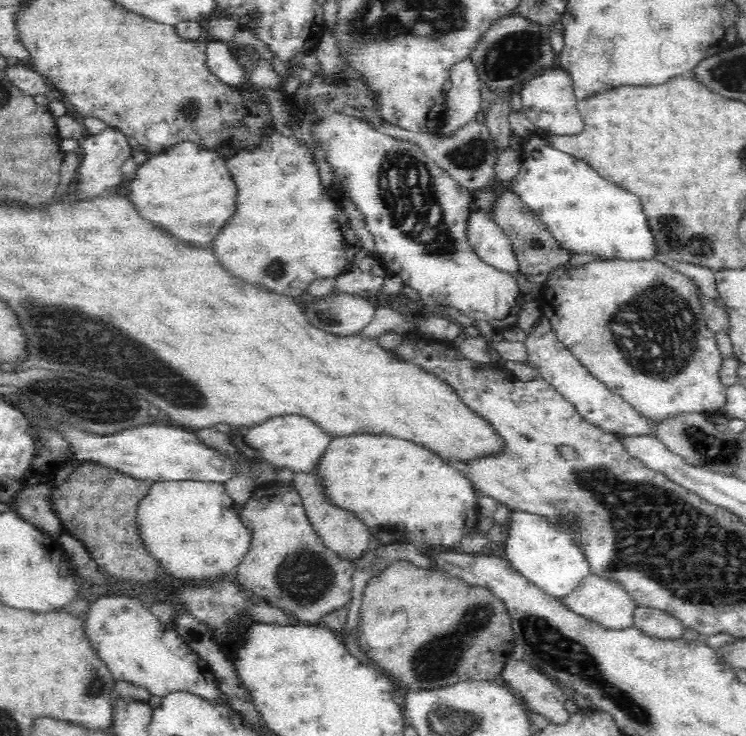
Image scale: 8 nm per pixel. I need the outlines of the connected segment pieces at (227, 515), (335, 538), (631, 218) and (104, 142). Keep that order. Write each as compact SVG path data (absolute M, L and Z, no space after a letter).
M170 480L153 483L150 492L140 501L137 512L139 532L147 551L159 562L160 568L176 578L208 581L234 570L250 550L252 531L241 522L234 507L235 500L226 492L222 483L195 480Z
M316 470L294 473L293 480L295 489L302 497L306 514L326 548L337 552L342 558L352 562L360 559L363 553L368 550L368 540L372 535L368 526L362 524L354 516L354 512L346 512L344 508L340 508L340 506L331 502Z
M546 134L524 140L520 152L523 155L521 169L509 186L552 233L558 247L566 249L570 256L592 254L602 260L633 261L655 259L660 254L638 196L610 184L598 176L598 172L592 170L588 163L551 148L547 144Z
M106 126L102 132L86 136L82 146L79 147L81 152L81 163L78 169L78 198L94 198L107 194L108 188L116 188L123 178L122 164L132 157L132 148L128 143L128 136L116 128Z

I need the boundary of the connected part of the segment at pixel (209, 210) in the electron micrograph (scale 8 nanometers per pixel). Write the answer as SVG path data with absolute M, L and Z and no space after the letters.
M189 141L176 144L166 154L150 156L145 163L139 165L130 184L130 200L134 202L134 206L146 220L158 224L172 236L196 248L204 248L208 244L213 244L222 229L236 216L234 212L238 212L237 186L227 167L226 157L222 157L213 149L201 148L198 144Z

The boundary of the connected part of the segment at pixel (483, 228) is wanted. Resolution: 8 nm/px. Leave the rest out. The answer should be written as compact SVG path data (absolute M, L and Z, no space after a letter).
M474 209L467 225L467 235L482 262L516 276L520 269L517 254L509 236L493 220L490 212Z

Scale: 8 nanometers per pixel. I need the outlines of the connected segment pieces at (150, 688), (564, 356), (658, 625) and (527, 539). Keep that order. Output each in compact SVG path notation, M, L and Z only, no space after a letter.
M104 596L89 608L86 634L117 681L143 686L150 695L162 698L183 691L212 703L220 702L222 692L208 663L182 640L171 623L162 624L140 600Z
M541 316L524 341L527 348L527 363L538 368L541 377L570 401L584 420L617 436L655 436L655 424L619 394L612 392L603 382L592 376L588 368L558 341L550 319Z
M636 607L634 627L642 629L646 635L656 638L678 639L683 636L684 626L679 618L660 608Z
M513 511L510 514L510 533L504 544L504 552L506 553L506 559L516 568L516 571L524 576L530 583L534 583L537 588L540 588L543 592L550 594L551 596L562 599L570 592L573 592L582 580L586 579L586 576L592 574L590 569L590 563L586 559L586 555L582 548L580 548L579 534L579 522L577 522L577 514L571 516L569 512L562 512L556 522L550 522L550 519L546 516L535 515L530 512Z

